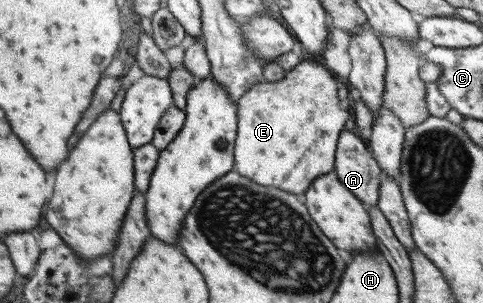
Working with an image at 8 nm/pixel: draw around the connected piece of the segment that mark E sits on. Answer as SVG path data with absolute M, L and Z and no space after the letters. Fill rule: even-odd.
M323 56L320 58L308 58L298 62L292 71L286 71L282 80L276 80L276 82L258 82L255 86L250 87L240 98L236 104L236 114L238 120L236 121L236 138L233 144L233 168L238 172L242 178L248 178L250 182L258 184L258 186L274 186L278 190L284 190L288 194L294 194L300 198L305 192L305 189L310 186L312 180L326 174L333 170L334 154L337 138L343 129L344 122L348 118L348 110L341 109L338 105L337 87L338 82L336 78L325 68L323 62Z

